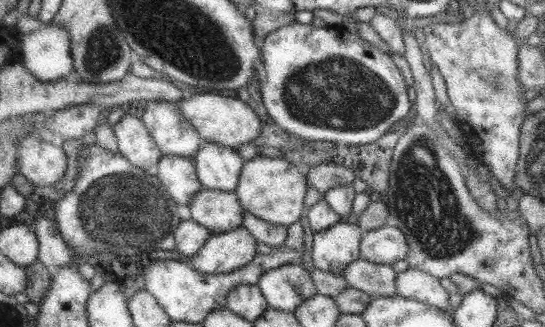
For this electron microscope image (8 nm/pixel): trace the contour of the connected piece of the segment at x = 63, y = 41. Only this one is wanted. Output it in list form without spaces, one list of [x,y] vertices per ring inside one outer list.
[[[42,23],[28,35],[20,34],[21,64],[38,80],[54,81],[73,73],[67,31]]]

